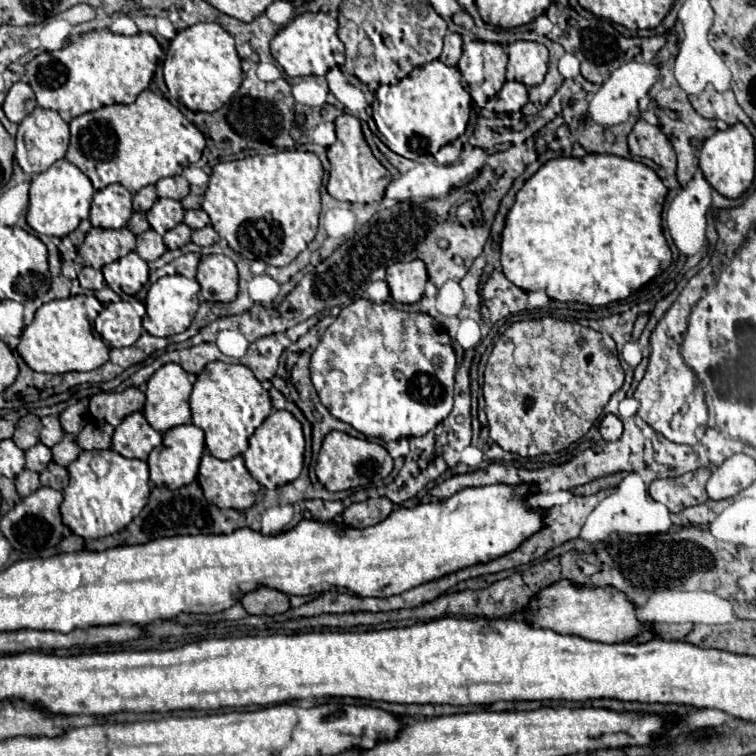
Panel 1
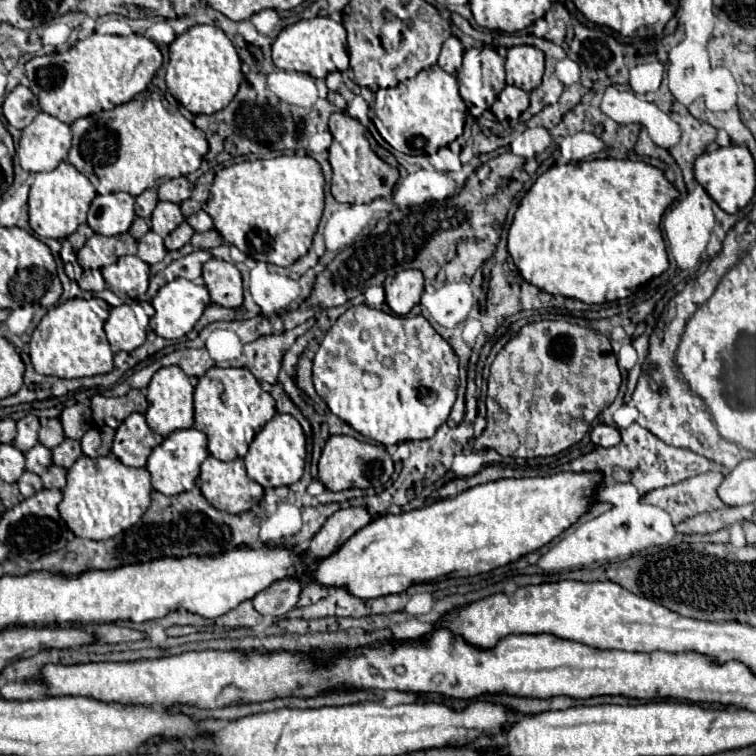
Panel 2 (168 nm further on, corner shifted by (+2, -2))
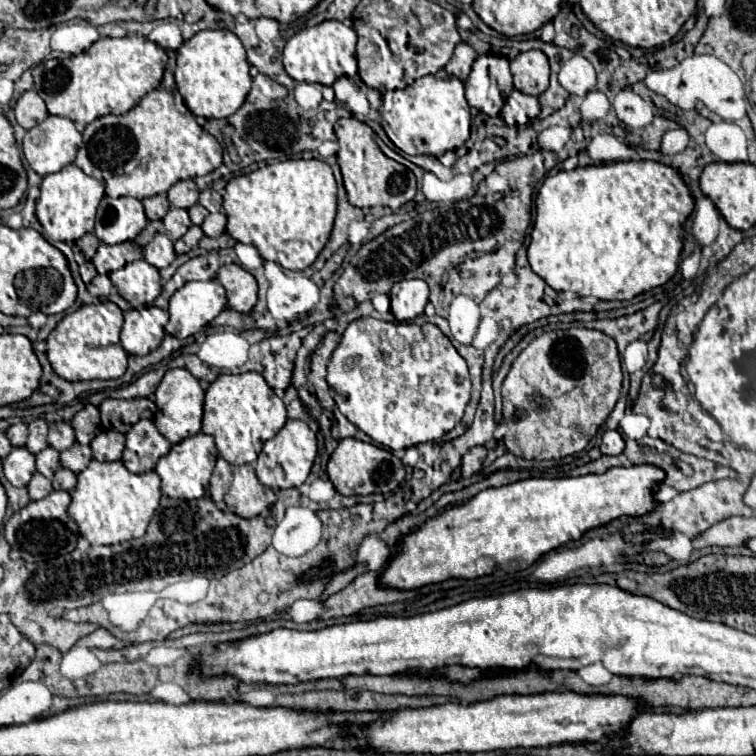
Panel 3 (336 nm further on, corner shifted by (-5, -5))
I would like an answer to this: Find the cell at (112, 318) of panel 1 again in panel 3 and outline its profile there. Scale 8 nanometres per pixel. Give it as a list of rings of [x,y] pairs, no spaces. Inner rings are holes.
[[[156,306],[130,309],[124,313],[120,343],[130,355],[148,355],[164,339],[169,314]]]

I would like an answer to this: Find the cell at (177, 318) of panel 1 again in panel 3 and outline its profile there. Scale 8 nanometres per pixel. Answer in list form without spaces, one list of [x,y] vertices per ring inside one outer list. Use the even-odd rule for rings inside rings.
[[[188,281],[170,297],[166,333],[178,339],[196,335],[226,307],[224,287],[212,281]]]

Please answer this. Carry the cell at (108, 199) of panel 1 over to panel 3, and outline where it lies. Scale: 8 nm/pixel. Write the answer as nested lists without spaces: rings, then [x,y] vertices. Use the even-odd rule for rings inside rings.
[[[104,197],[96,213],[96,237],[108,245],[132,241],[144,227],[148,219],[144,207],[134,197]]]

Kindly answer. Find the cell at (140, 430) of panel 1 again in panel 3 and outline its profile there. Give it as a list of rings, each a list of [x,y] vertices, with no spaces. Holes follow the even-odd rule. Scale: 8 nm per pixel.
[[[140,419],[126,433],[126,449],[122,463],[132,473],[148,473],[156,467],[158,459],[170,451],[172,443],[156,429],[150,419]]]

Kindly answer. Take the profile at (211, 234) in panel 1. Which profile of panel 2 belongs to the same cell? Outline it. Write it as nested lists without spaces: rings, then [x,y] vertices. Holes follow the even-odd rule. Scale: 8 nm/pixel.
[[[209,230],[209,232],[203,232],[203,234],[195,232],[193,238],[191,238],[191,244],[193,244],[193,248],[211,250],[215,246],[221,246],[223,244],[223,238],[221,238],[221,234],[217,230]]]

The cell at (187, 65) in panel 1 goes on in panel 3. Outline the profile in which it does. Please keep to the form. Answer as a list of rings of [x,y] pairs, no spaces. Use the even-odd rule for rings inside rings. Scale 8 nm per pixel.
[[[198,31],[178,49],[174,77],[178,93],[194,115],[222,119],[232,115],[244,103],[252,85],[248,71],[250,63],[246,61],[246,49],[232,31]]]

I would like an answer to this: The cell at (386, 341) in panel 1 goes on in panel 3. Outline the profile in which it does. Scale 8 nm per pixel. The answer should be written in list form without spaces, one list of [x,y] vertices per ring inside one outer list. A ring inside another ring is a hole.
[[[374,317],[354,319],[330,357],[326,381],[340,413],[376,443],[392,451],[442,439],[462,419],[464,407],[470,401],[470,373],[466,361],[432,323],[390,323]]]

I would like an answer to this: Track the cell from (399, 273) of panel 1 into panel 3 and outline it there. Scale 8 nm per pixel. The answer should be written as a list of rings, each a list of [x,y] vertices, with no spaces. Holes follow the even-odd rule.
[[[406,279],[394,283],[390,291],[390,311],[398,321],[412,321],[424,313],[428,303],[428,283],[422,279]]]

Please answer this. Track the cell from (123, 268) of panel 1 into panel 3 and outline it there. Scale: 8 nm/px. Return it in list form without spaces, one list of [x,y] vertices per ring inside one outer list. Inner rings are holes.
[[[144,259],[124,265],[122,269],[114,271],[110,279],[118,293],[134,307],[152,305],[162,289],[158,269],[146,263]]]

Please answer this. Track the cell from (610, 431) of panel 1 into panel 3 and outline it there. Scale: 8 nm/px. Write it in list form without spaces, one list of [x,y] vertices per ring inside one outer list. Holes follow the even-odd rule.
[[[604,431],[602,435],[602,443],[600,443],[600,451],[604,455],[620,455],[624,451],[624,439],[618,431]]]

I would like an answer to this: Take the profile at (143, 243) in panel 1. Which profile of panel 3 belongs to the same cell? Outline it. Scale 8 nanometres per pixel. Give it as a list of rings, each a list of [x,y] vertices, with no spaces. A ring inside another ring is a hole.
[[[156,233],[154,239],[144,247],[144,259],[146,259],[150,265],[154,265],[156,269],[168,267],[168,265],[176,259],[172,241],[170,241],[166,235]]]

